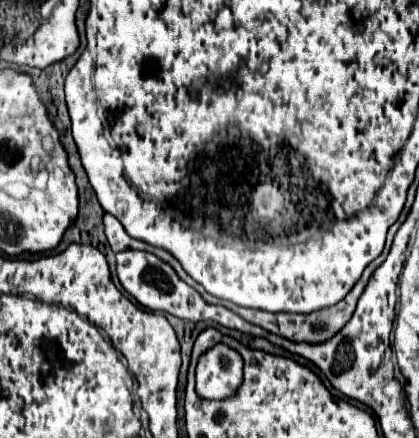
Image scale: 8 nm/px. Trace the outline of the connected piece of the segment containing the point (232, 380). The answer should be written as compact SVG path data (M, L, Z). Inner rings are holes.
M217 343L199 357L195 381L201 399L231 399L243 383L243 359L231 347Z

